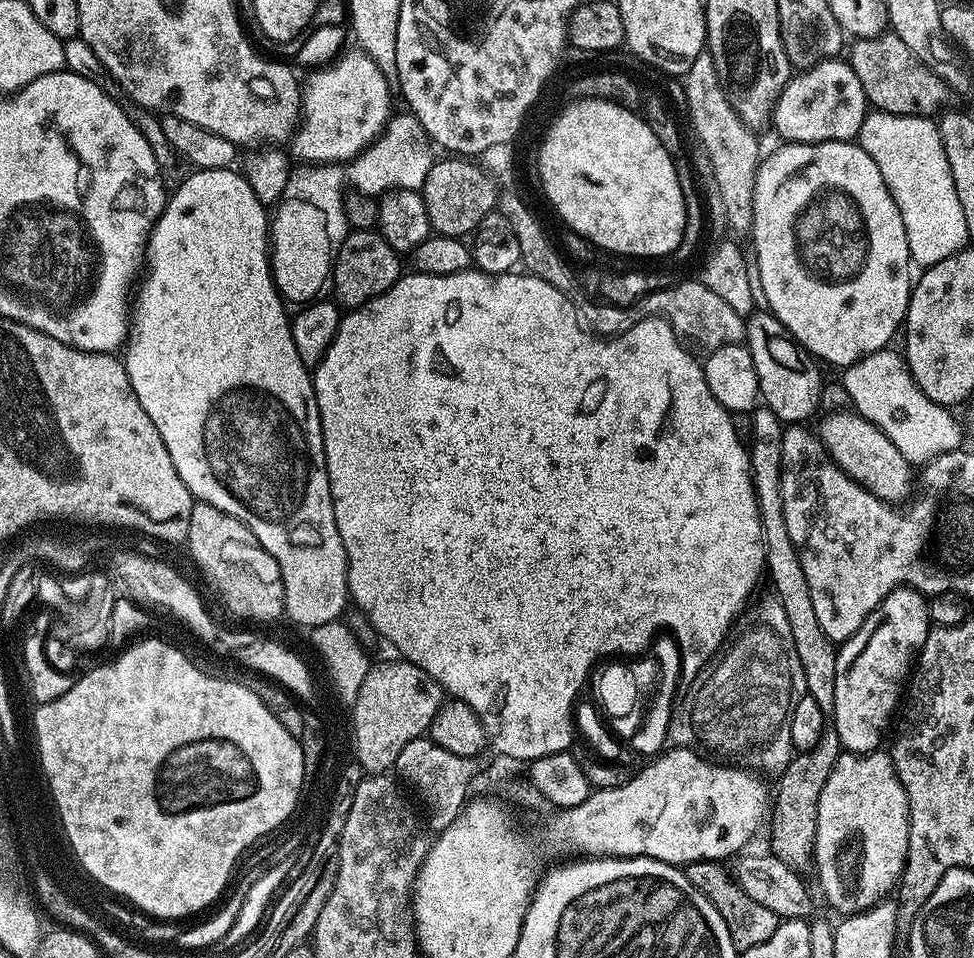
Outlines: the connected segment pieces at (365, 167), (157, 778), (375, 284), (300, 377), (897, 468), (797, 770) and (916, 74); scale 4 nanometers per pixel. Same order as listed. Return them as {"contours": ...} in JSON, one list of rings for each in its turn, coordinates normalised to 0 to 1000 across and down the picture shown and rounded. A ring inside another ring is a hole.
{"contours":[[[[418,115],[412,117],[412,121],[411,118],[403,120],[392,141],[359,169],[361,192],[366,195],[362,197],[367,201],[386,207],[393,201],[405,200],[408,196],[422,200],[434,197],[446,163],[439,160],[440,151],[435,147],[435,135],[431,133],[429,123]]],[[[144,668],[137,676],[131,676],[120,689],[94,697],[83,710],[79,709],[63,728],[46,735],[38,734],[32,744],[32,759],[37,760],[35,781],[44,786],[43,797],[50,808],[55,847],[61,852],[75,891],[83,907],[112,932],[126,937],[144,952],[168,962],[184,961],[184,956],[205,952],[213,944],[231,934],[230,926],[242,906],[242,897],[258,883],[262,877],[282,866],[281,857],[292,856],[294,846],[302,833],[302,824],[307,822],[308,802],[312,788],[307,771],[257,720],[254,713],[242,710],[229,710],[226,704],[209,700],[191,682],[168,668]]],[[[361,240],[351,253],[341,279],[340,304],[354,323],[371,322],[384,310],[392,308],[407,297],[413,287],[412,264],[407,263],[400,253],[386,240]]],[[[206,175],[194,181],[182,194],[181,201],[171,206],[168,221],[152,245],[148,293],[146,288],[133,322],[133,350],[125,367],[127,385],[133,395],[133,403],[138,403],[138,411],[142,411],[142,420],[146,420],[146,428],[154,432],[158,445],[162,445],[162,453],[166,453],[166,461],[170,461],[170,470],[175,470],[175,478],[179,482],[179,491],[183,491],[183,499],[191,503],[195,516],[204,525],[222,528],[224,532],[236,537],[236,541],[244,541],[259,554],[261,562],[265,562],[277,582],[285,587],[285,595],[292,609],[292,637],[295,646],[309,651],[314,658],[321,658],[332,650],[349,647],[353,643],[352,639],[359,635],[357,584],[351,570],[351,562],[347,557],[347,549],[343,545],[339,499],[333,473],[333,450],[318,384],[310,378],[310,374],[306,374],[306,365],[302,365],[298,330],[297,327],[292,327],[293,314],[284,305],[283,294],[279,290],[277,225],[276,222],[271,222],[274,221],[273,215],[263,206],[254,186],[249,182],[242,181],[241,184],[238,175]]],[[[877,428],[870,429],[852,431],[840,446],[840,458],[847,472],[878,505],[885,506],[901,521],[911,522],[917,528],[923,527],[923,522],[931,523],[938,514],[937,485],[922,474],[922,466],[918,466],[918,461],[914,461],[914,457],[910,457],[901,445]]],[[[847,759],[844,770],[835,781],[826,781],[818,784],[813,793],[807,800],[807,804],[801,807],[795,818],[795,840],[791,846],[791,860],[793,856],[793,885],[792,892],[798,894],[807,904],[811,904],[816,910],[829,911],[836,902],[836,888],[838,886],[838,867],[840,866],[840,833],[844,833],[844,820],[848,820],[848,812],[852,812],[852,804],[856,804],[856,795],[860,795],[864,782],[862,771],[857,759]]],[[[914,31],[902,38],[888,38],[874,43],[873,66],[877,77],[881,77],[881,86],[885,86],[885,94],[889,98],[892,110],[900,117],[910,119],[926,119],[927,121],[956,122],[960,113],[969,115],[979,103],[976,90],[967,86],[959,73],[955,73],[938,55]]]]}

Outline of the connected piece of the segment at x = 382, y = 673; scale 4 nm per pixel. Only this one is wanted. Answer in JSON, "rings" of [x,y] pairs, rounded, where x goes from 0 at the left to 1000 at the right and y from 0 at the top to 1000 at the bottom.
{"rings":[[[414,687],[398,689],[395,693],[383,692],[372,712],[367,731],[360,736],[363,741],[363,754],[367,756],[367,771],[370,777],[370,791],[378,802],[389,803],[392,807],[406,803],[407,792],[419,775],[434,769],[444,757],[446,745],[456,734],[458,723],[456,717],[441,704],[437,704],[429,695]]]}

